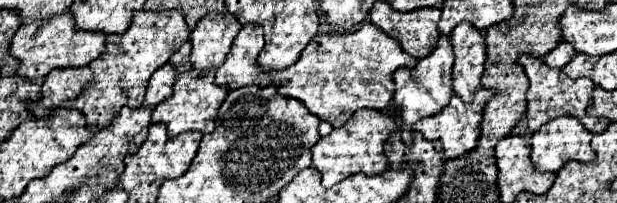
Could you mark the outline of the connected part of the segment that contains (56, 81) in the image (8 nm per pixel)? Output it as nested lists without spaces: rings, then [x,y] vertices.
[[[72,67],[72,69],[52,69],[46,77],[44,77],[44,83],[42,83],[42,97],[38,101],[30,101],[26,103],[28,105],[28,111],[34,113],[34,117],[46,117],[48,111],[52,109],[58,109],[62,101],[66,99],[76,99],[80,95],[80,91],[84,89],[84,85],[92,79],[92,71],[90,67]]]

